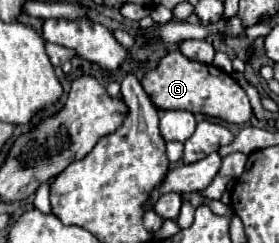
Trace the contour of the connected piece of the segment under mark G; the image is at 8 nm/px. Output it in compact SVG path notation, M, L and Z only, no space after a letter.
M180 52L166 54L154 70L144 74L140 84L154 102L156 110L188 110L194 114L200 112L204 116L220 118L230 124L244 124L252 118L252 108L244 90L230 74L218 70L214 64L192 62Z

